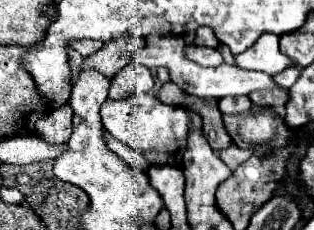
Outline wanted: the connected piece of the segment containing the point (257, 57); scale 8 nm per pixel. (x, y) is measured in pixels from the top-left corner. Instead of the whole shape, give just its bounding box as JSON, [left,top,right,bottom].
[235,33,295,75]

